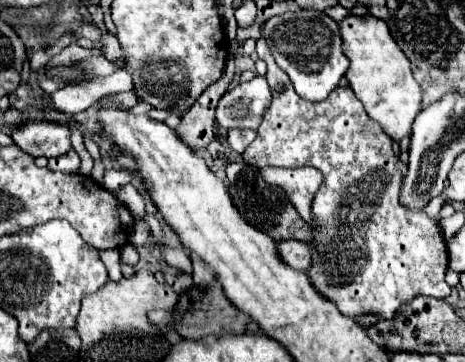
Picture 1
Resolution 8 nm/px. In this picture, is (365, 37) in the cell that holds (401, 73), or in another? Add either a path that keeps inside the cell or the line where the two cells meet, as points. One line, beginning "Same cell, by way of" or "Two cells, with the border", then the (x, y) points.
Same cell, by way of (378, 57)

